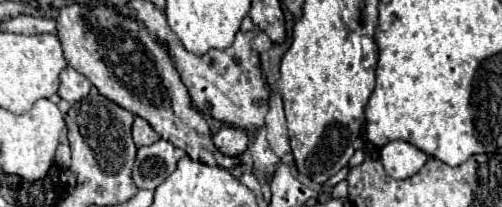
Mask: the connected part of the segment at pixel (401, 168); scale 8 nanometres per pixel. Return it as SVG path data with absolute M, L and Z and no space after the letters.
M403 140L389 142L381 148L381 164L391 178L409 178L419 172L427 160L429 156L425 152Z

